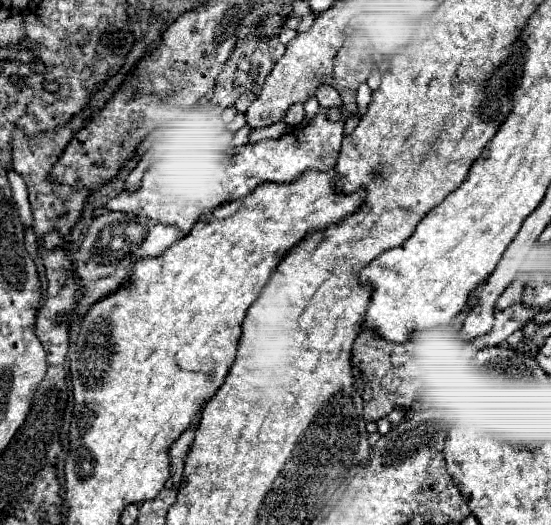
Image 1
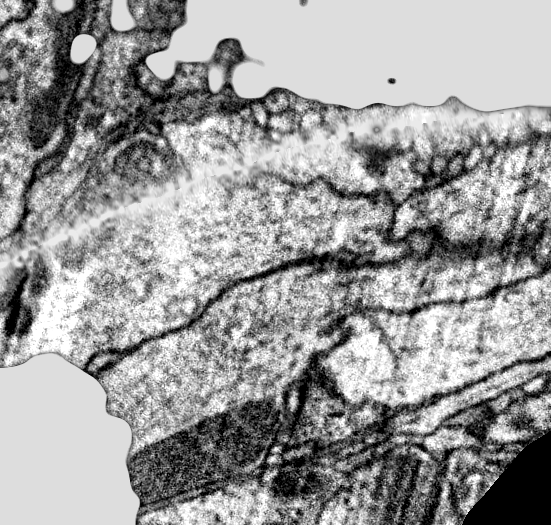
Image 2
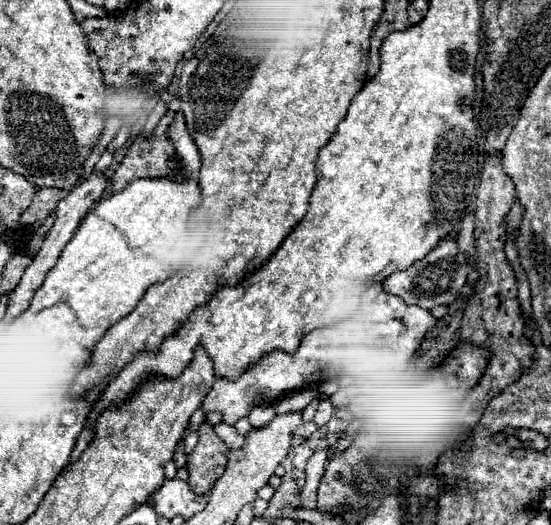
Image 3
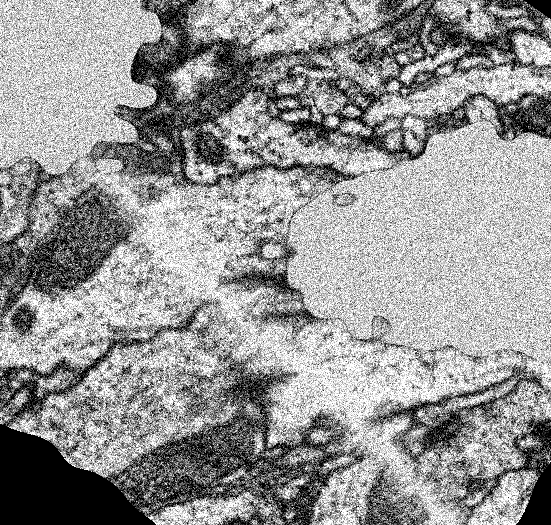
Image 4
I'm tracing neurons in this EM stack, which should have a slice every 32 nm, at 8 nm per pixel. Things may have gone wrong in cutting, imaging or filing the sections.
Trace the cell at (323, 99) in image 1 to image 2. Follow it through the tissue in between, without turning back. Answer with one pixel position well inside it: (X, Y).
(422, 144)

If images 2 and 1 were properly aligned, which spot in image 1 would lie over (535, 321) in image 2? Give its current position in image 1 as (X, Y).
(516, 176)

